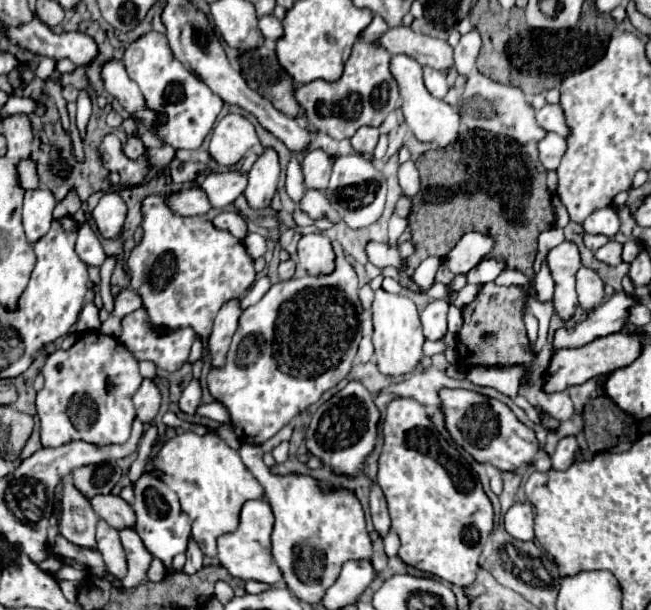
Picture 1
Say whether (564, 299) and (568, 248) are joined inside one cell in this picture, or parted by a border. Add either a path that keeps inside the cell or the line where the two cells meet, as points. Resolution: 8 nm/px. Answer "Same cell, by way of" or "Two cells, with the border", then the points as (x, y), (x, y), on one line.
Same cell, by way of (559, 272)

